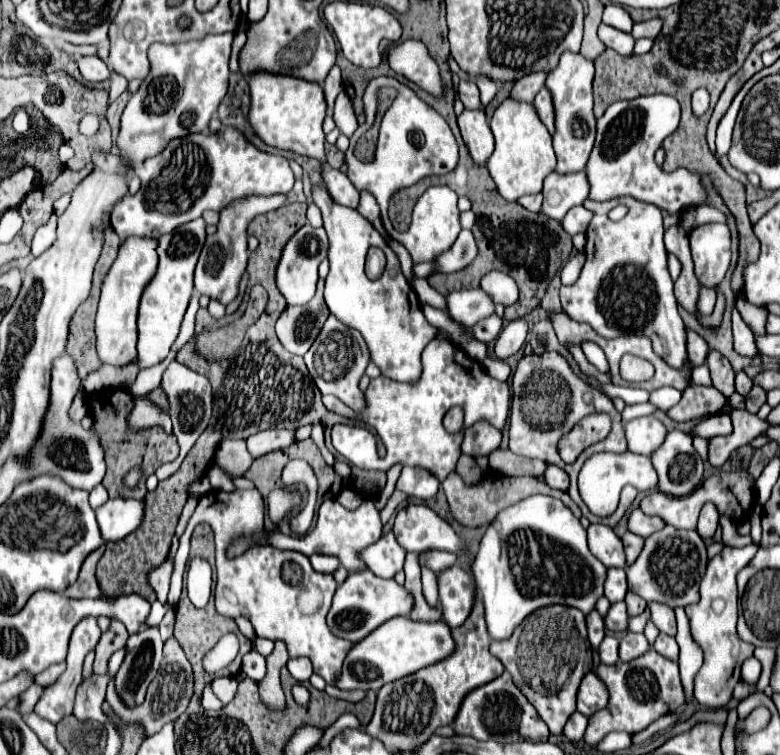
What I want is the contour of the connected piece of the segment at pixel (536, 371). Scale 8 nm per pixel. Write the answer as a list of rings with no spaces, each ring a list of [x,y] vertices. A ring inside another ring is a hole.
[[[549,351],[549,353],[543,353],[543,355],[525,355],[525,357],[519,361],[519,365],[517,365],[517,369],[515,369],[515,375],[513,375],[513,381],[511,381],[511,399],[513,399],[513,401],[511,401],[511,415],[509,415],[509,425],[511,425],[511,427],[509,427],[509,449],[511,449],[513,453],[521,455],[521,457],[541,459],[541,461],[545,461],[545,463],[553,463],[553,465],[561,467],[563,471],[567,471],[567,475],[569,475],[569,489],[567,489],[567,493],[569,493],[569,497],[579,505],[579,509],[583,511],[583,517],[587,517],[591,523],[603,523],[603,525],[607,525],[607,527],[615,527],[615,525],[619,523],[619,519],[625,515],[625,511],[629,509],[629,505],[633,503],[633,499],[635,499],[635,495],[637,495],[635,487],[625,487],[625,489],[621,491],[619,507],[617,507],[617,511],[615,511],[613,515],[609,515],[609,517],[595,517],[595,515],[587,509],[587,505],[581,501],[579,491],[577,491],[577,473],[579,473],[581,465],[585,463],[585,459],[595,451],[595,447],[597,447],[597,453],[599,453],[599,451],[613,451],[613,453],[623,453],[623,451],[627,451],[627,441],[625,441],[625,435],[623,435],[621,415],[619,415],[619,411],[613,407],[611,399],[609,399],[607,395],[603,395],[599,389],[589,387],[585,381],[581,381],[581,379],[571,371],[571,367],[569,367],[569,363],[565,361],[565,357],[561,357],[561,355],[555,353],[555,351]],[[599,411],[607,413],[607,415],[613,419],[611,433],[609,433],[603,441],[599,441],[595,447],[585,449],[585,451],[579,455],[579,459],[577,459],[575,463],[571,463],[571,465],[563,463],[563,459],[561,459],[559,453],[557,453],[557,441],[559,441],[559,437],[561,437],[563,433],[571,431],[571,427],[573,427],[579,419],[583,419],[585,415],[599,413]]]

